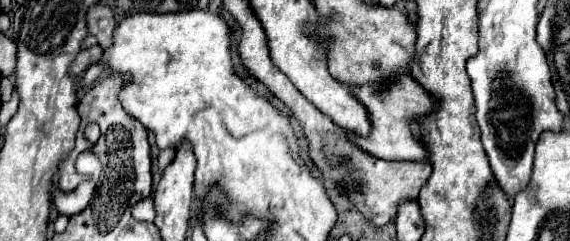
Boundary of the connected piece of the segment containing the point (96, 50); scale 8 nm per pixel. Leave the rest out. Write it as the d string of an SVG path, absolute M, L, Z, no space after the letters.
M95 45L95 47L91 47L91 49L85 49L85 51L81 51L75 59L73 59L73 63L71 63L71 75L75 75L75 77L79 77L89 65L91 65L91 59L95 59L97 55L101 53L101 47L99 45Z

